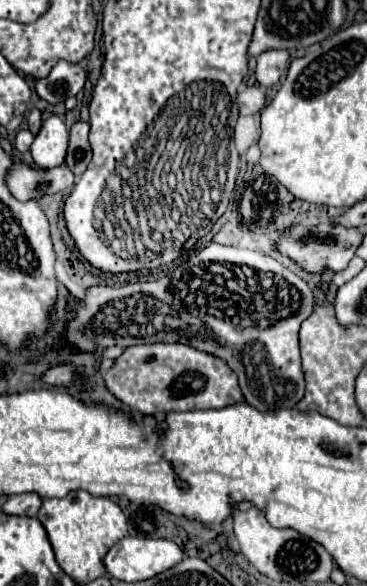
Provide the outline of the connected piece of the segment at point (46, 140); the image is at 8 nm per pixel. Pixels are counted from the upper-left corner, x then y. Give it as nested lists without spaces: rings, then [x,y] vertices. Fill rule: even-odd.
[[[51,116],[43,122],[39,134],[31,144],[31,156],[37,166],[49,170],[61,166],[67,156],[69,134],[59,116]]]

